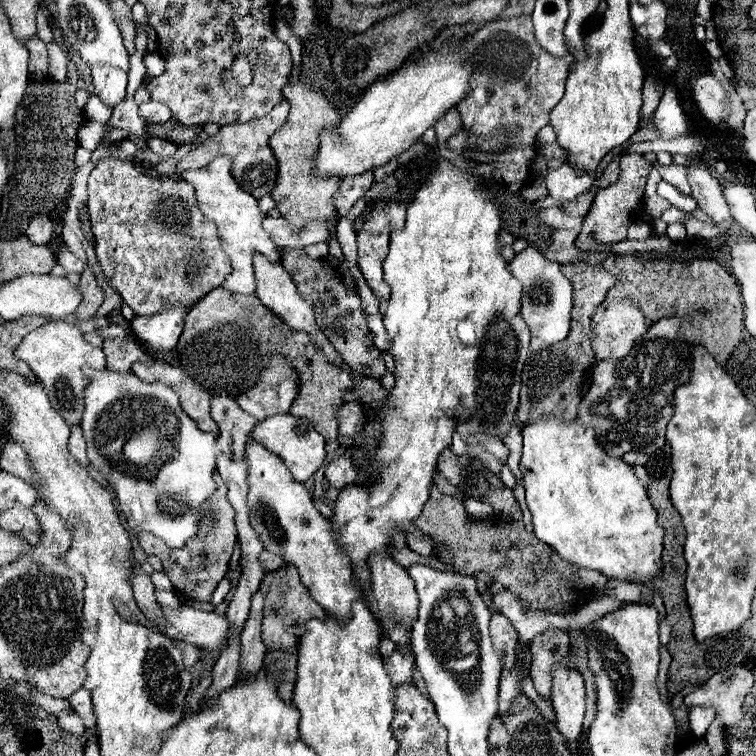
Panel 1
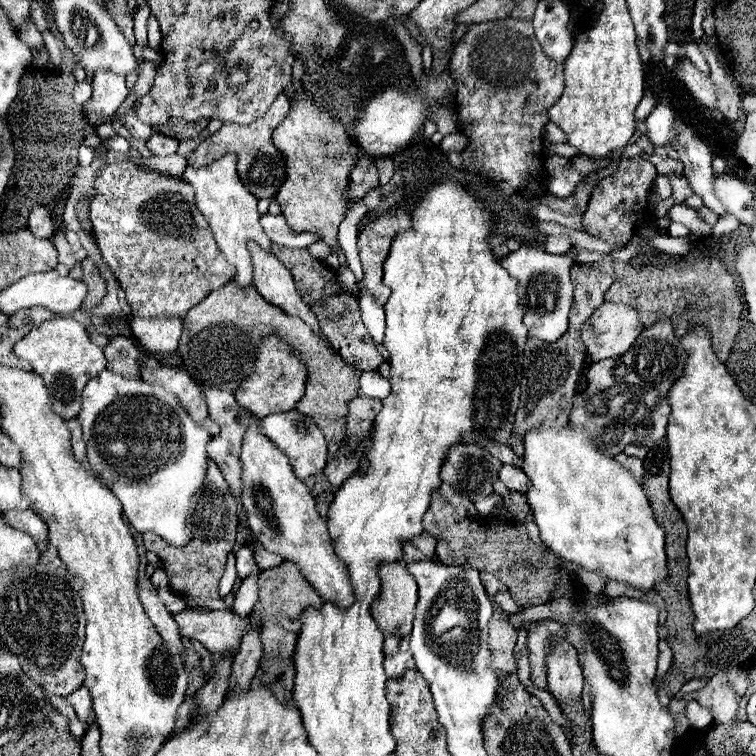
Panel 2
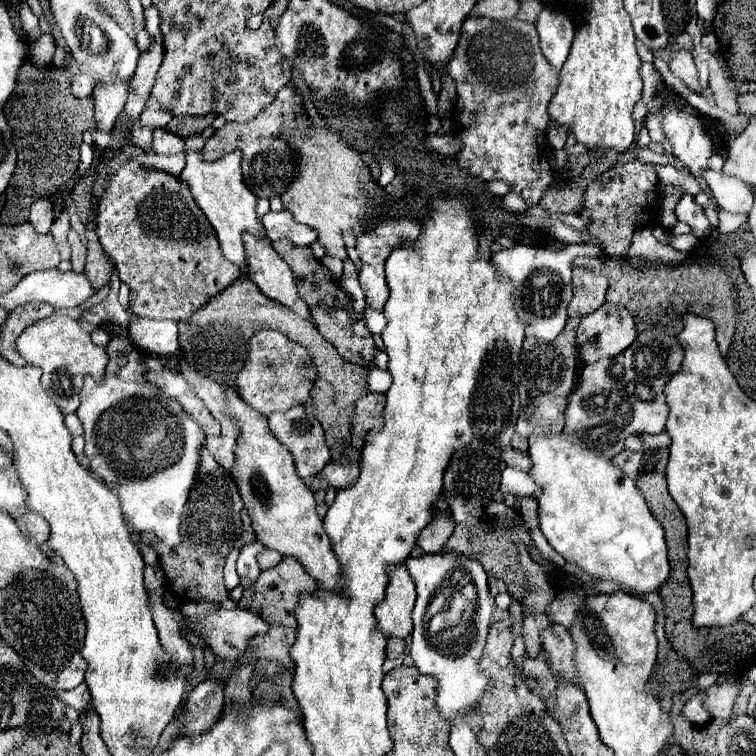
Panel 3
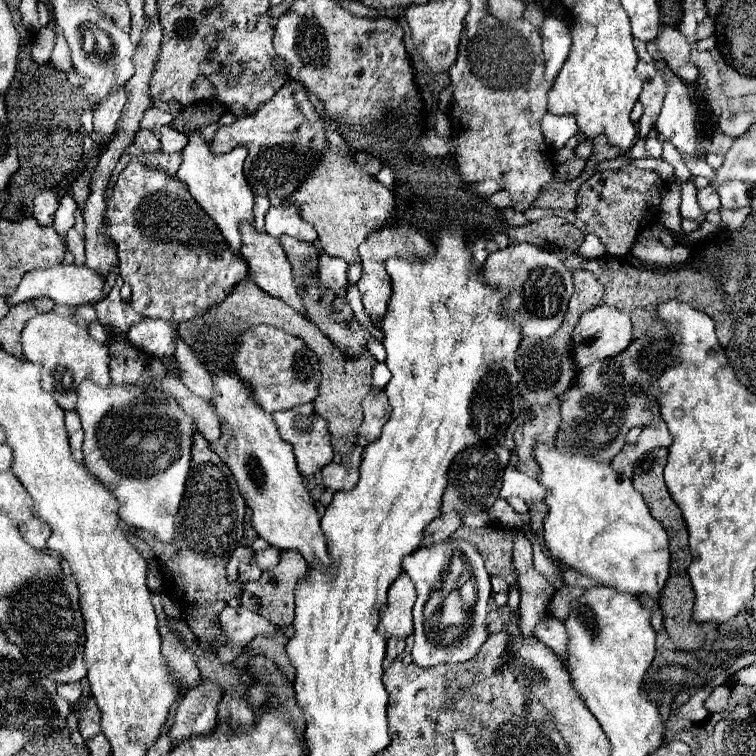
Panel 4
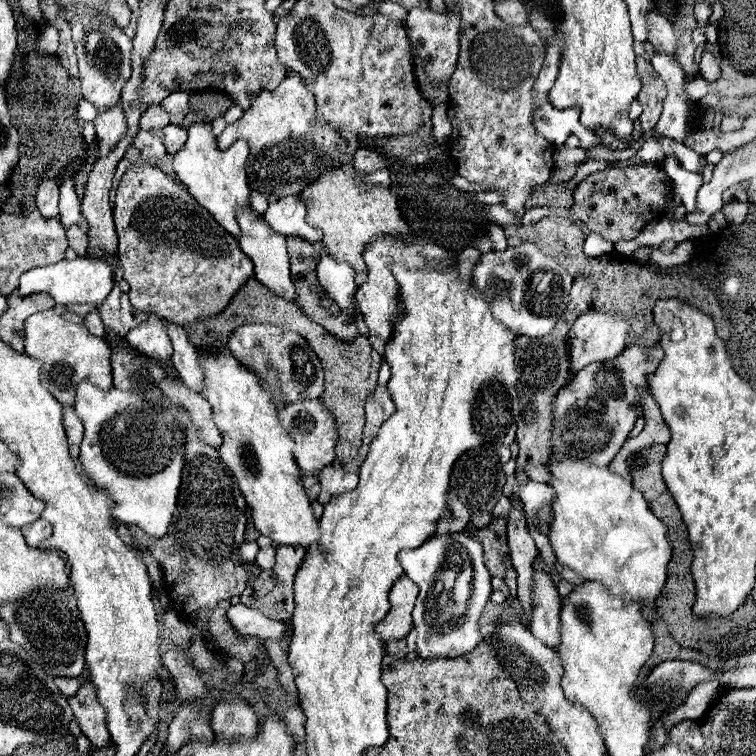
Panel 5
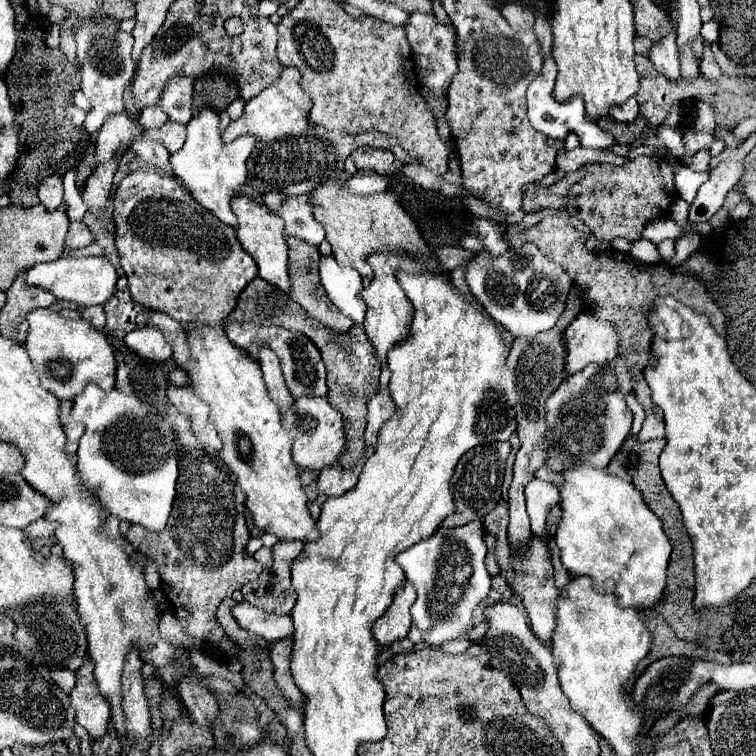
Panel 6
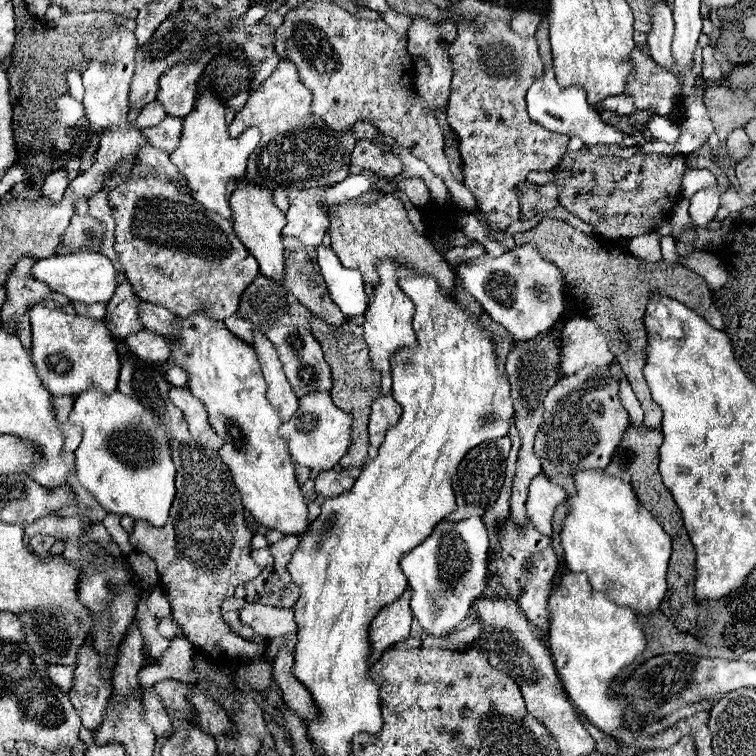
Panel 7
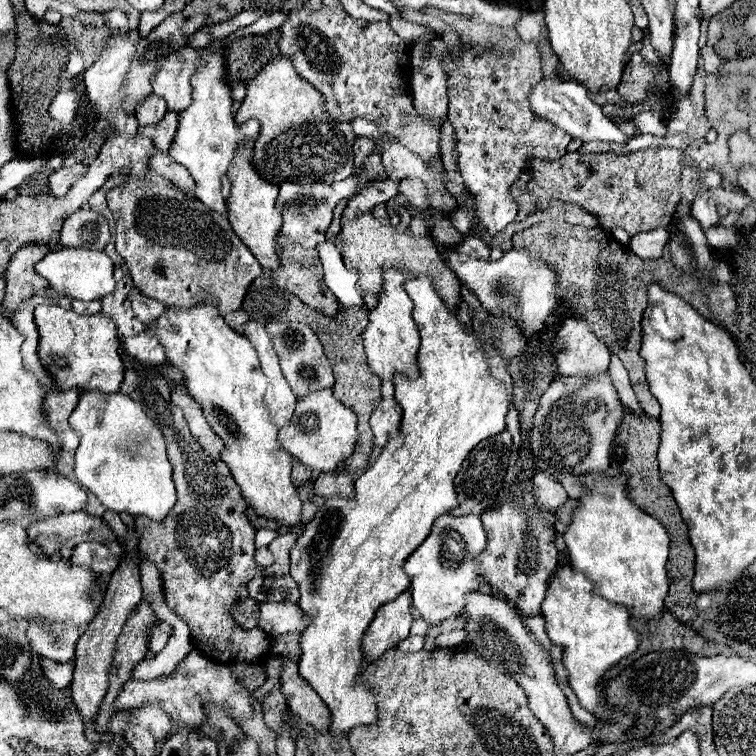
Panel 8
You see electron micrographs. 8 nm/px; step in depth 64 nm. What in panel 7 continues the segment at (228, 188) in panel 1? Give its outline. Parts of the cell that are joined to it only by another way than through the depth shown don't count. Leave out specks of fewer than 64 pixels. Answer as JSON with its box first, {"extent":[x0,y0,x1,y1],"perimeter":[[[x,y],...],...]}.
{"extent":[170,86,260,220],"perimeter":[[[204,86],[198,92],[192,112],[182,122],[182,138],[178,148],[170,154],[170,160],[186,176],[192,196],[210,212],[218,212],[222,218],[230,220],[232,212],[226,198],[226,184],[246,172],[246,160],[258,144],[260,132],[258,128],[246,128],[240,136],[232,138],[226,124],[226,104],[210,86]]]}

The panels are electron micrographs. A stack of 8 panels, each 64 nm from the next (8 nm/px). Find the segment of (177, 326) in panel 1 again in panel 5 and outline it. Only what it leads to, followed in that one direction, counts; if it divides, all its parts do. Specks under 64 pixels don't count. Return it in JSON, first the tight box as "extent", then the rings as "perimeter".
{"extent":[126,316,172,360],"perimeter":[[[150,316],[150,320],[140,324],[138,328],[132,328],[128,332],[126,340],[132,348],[136,348],[138,352],[142,352],[148,358],[162,360],[162,358],[172,356],[172,344],[166,336],[164,324],[154,316]]]}

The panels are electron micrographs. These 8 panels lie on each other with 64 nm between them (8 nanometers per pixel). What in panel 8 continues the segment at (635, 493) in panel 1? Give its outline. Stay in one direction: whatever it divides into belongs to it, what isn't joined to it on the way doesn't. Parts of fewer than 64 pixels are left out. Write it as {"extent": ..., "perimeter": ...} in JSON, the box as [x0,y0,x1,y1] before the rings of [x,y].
{"extent":[564,476,668,620],"perimeter":[[[580,476],[590,496],[580,498],[564,540],[574,570],[596,582],[596,594],[628,608],[632,618],[654,620],[666,612],[668,534],[664,526],[626,498],[626,488],[606,476]]]}

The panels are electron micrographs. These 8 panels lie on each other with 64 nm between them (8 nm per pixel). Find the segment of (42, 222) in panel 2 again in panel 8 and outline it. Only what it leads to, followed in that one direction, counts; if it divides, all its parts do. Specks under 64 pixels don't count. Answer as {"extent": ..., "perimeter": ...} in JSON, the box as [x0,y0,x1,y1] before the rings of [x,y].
{"extent":[50,162,88,198],"perimeter":[[[78,162],[72,168],[60,168],[60,170],[56,170],[50,176],[50,194],[58,196],[58,198],[64,196],[70,190],[70,186],[78,178],[82,178],[86,172],[88,172],[88,164],[84,164],[84,162]]]}

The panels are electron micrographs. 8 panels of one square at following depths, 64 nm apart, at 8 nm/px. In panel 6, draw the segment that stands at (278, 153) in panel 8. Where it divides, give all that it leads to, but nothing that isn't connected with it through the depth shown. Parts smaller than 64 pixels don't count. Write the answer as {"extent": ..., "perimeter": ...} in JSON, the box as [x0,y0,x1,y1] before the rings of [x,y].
{"extent":[224,66,356,194],"perimeter":[[[284,66],[278,80],[258,96],[250,98],[244,106],[244,114],[230,122],[224,130],[224,142],[230,142],[244,134],[254,134],[258,144],[248,158],[248,186],[260,194],[286,192],[308,194],[318,184],[328,180],[338,180],[344,174],[344,160],[356,148],[356,138],[340,132],[330,132],[324,126],[312,124],[308,120],[312,108],[310,96],[300,86],[300,72],[294,66]]]}

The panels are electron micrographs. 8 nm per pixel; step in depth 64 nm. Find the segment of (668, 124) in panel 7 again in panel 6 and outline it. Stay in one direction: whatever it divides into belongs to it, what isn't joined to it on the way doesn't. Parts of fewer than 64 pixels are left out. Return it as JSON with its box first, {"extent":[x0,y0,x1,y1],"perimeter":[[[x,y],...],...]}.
{"extent":[654,124,692,162],"perimeter":[[[658,124],[658,126],[654,128],[654,134],[656,134],[658,140],[670,150],[672,156],[680,158],[682,162],[688,162],[688,158],[690,158],[692,154],[686,152],[684,146],[682,146],[682,132],[678,132],[678,130],[674,130],[674,128],[668,128],[668,126],[664,126],[664,124]]]}

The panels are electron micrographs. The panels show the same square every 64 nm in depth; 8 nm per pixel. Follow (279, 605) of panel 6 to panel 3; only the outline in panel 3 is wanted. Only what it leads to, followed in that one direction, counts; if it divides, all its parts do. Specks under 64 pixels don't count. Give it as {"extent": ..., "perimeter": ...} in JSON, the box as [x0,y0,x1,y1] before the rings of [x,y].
{"extent":[248,556,316,626],"perimeter":[[[284,556],[278,566],[262,570],[260,578],[252,584],[254,598],[252,598],[248,608],[250,608],[250,612],[258,612],[258,616],[266,618],[270,624],[296,626],[294,610],[296,610],[296,604],[300,600],[300,592],[314,592],[314,588],[316,588],[316,582],[306,572],[306,568],[294,556]]]}

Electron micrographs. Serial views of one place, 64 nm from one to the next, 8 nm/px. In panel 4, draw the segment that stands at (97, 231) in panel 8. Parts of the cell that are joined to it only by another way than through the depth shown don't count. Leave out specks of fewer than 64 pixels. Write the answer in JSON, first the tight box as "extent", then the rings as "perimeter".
{"extent":[66,228,84,264],"perimeter":[[[70,228],[66,234],[68,250],[74,254],[76,264],[84,264],[84,236],[76,232],[76,228]]]}

